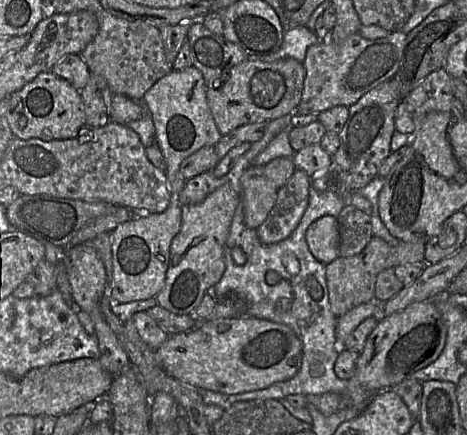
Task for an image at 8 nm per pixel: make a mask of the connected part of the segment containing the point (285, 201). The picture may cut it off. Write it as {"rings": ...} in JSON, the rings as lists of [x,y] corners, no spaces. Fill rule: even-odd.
{"rings":[[[296,169],[279,189],[274,207],[256,229],[262,243],[278,243],[291,235],[308,206],[311,183],[312,178],[305,171]]]}

